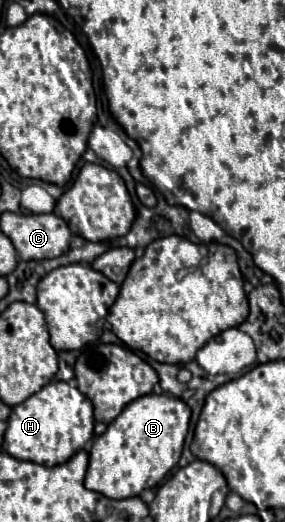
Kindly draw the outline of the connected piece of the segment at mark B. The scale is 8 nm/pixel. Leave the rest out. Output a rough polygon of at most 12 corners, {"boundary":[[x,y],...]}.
{"boundary":[[128,403],[94,437],[84,485],[108,499],[156,487],[178,463],[190,407]]}

